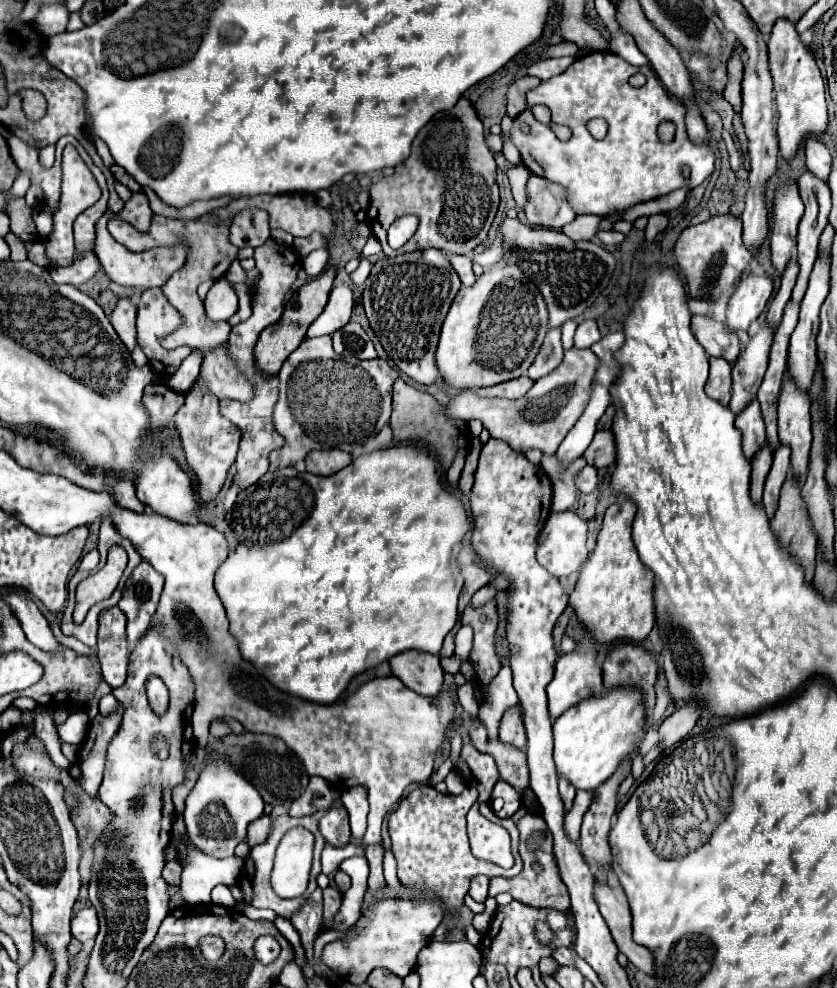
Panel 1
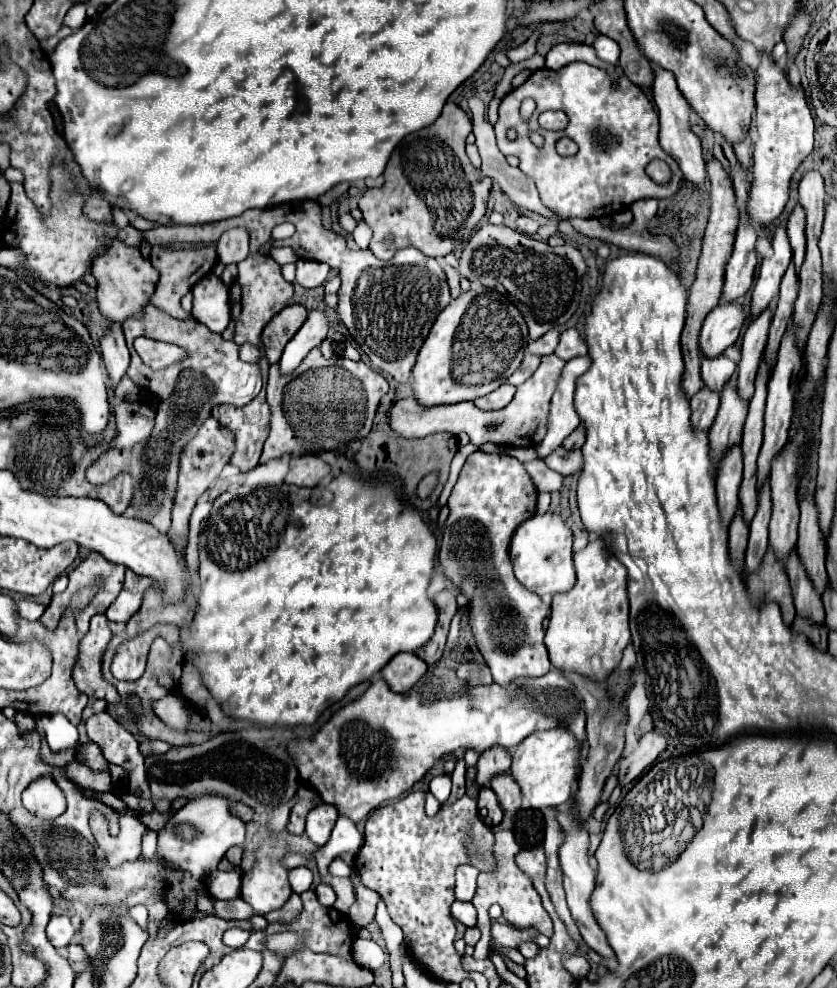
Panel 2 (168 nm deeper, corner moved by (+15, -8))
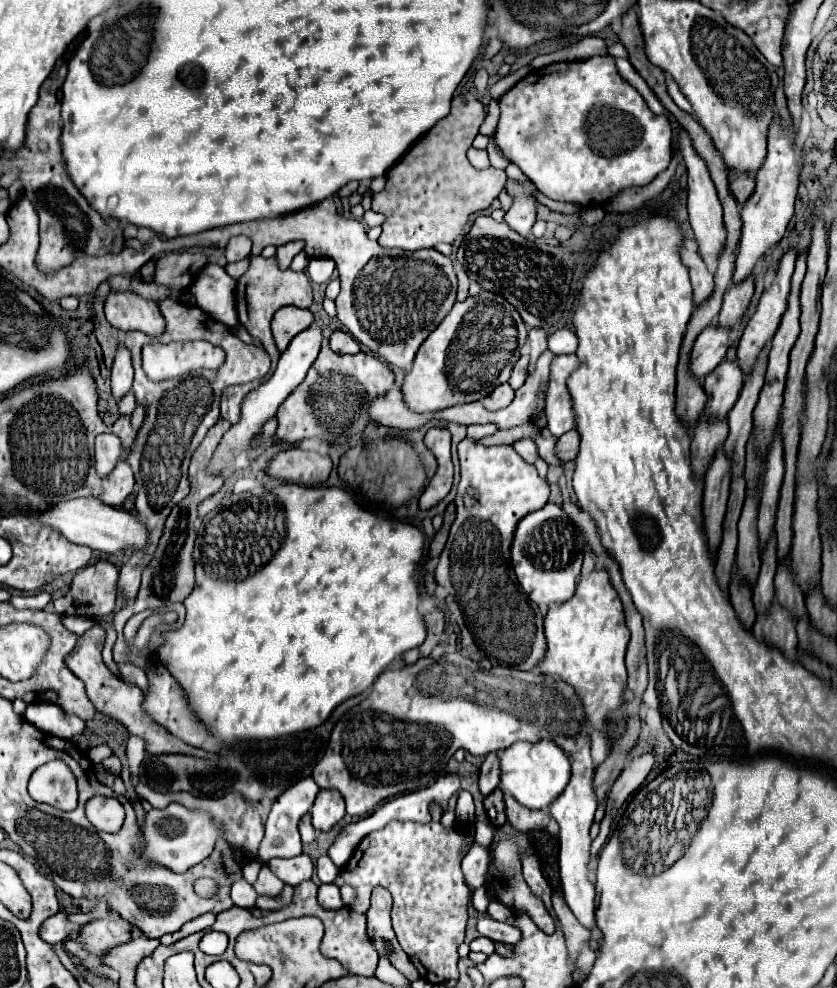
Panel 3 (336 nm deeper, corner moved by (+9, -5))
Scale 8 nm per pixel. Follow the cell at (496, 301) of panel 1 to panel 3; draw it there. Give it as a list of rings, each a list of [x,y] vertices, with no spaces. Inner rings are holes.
[[[479,294],[475,298],[467,298],[463,302],[455,302],[451,312],[443,318],[439,328],[431,332],[431,336],[421,344],[411,372],[405,376],[401,392],[405,404],[413,412],[439,412],[449,406],[477,402],[485,398],[495,386],[509,380],[513,364],[519,360],[517,348],[523,346],[527,340],[527,326],[521,320],[519,312],[501,296],[487,296]]]

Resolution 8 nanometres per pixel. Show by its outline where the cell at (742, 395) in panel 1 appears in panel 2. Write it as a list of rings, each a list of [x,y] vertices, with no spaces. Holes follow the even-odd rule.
[[[727,383],[725,391],[721,391],[721,405],[719,413],[715,417],[713,427],[709,429],[709,441],[711,441],[711,457],[717,463],[729,447],[741,441],[743,423],[747,415],[747,399],[741,399],[735,385]]]

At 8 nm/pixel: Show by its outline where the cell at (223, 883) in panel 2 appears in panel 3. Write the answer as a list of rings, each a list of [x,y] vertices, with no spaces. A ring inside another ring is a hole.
[[[239,880],[231,888],[231,898],[233,898],[235,906],[241,906],[241,908],[253,908],[257,896],[259,894],[255,892],[255,888],[247,880]]]

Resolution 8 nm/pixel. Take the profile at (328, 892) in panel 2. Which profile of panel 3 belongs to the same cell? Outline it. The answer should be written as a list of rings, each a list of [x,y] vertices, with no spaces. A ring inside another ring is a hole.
[[[321,884],[321,886],[319,886],[317,900],[319,900],[319,904],[321,904],[325,910],[339,910],[339,908],[345,906],[343,900],[341,900],[339,888],[337,888],[335,884]]]

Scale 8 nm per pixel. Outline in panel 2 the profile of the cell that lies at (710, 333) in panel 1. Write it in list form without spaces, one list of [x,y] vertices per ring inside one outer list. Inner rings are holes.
[[[719,355],[713,359],[703,357],[701,361],[701,377],[711,391],[721,391],[723,385],[735,375],[735,371],[737,371],[737,365],[725,355]]]

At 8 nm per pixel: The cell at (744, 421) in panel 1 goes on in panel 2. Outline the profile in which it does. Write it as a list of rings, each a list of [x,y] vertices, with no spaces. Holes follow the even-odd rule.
[[[733,445],[721,459],[717,469],[717,503],[723,523],[729,525],[739,505],[739,485],[743,479],[743,455],[741,445]]]

